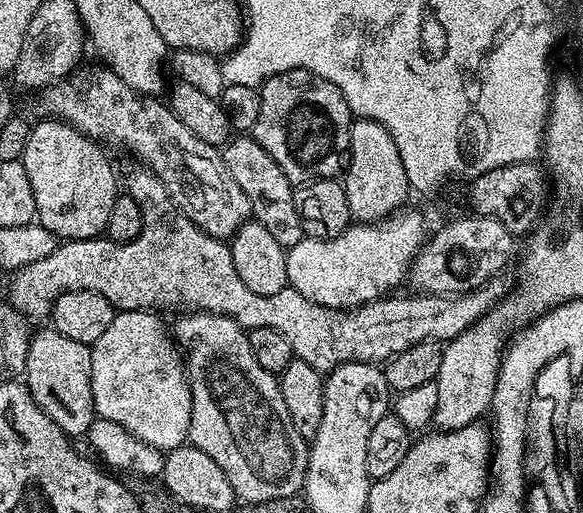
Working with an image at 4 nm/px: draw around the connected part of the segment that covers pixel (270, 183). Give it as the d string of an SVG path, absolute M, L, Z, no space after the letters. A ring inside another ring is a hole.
M248 134L233 135L223 145L222 155L230 178L238 182L242 194L246 194L246 202L250 202L251 219L266 226L270 235L286 250L305 240L302 218L298 218L294 186L286 174L282 174L282 166L278 166L278 162L274 162L274 158L270 158L270 154L266 154L266 150L262 150L262 146L258 146L258 142Z

